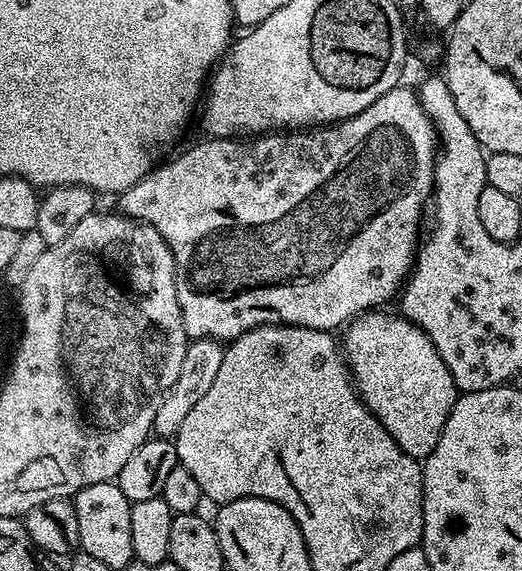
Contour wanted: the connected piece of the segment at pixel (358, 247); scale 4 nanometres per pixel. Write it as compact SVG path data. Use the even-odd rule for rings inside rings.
M396 87L385 91L377 103L369 103L365 111L330 127L315 127L310 131L272 131L254 139L213 137L203 139L200 145L184 151L180 157L172 156L149 170L133 187L118 198L118 208L126 216L152 225L165 239L175 264L177 303L181 307L181 319L185 323L188 338L209 337L212 341L230 343L241 335L256 329L258 325L300 325L310 329L326 329L346 326L359 316L383 307L386 301L394 302L411 275L415 255L421 244L419 224L425 221L425 202L435 187L435 163L437 160L437 130L435 123L421 107L418 92L414 88Z

